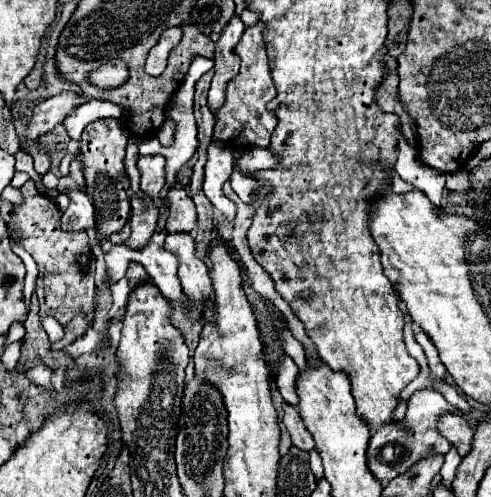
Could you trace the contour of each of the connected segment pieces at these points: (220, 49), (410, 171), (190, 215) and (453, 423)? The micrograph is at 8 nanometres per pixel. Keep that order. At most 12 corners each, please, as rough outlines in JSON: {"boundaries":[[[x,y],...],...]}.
{"boundaries":[[[235,13],[215,47],[209,107],[223,103],[227,79],[239,73],[235,45],[245,31]],[[400,125],[393,171],[441,205],[445,174],[429,169]],[[175,183],[167,191],[167,231],[191,231],[195,203]],[[443,413],[439,431],[467,455],[473,429],[461,415]]]}

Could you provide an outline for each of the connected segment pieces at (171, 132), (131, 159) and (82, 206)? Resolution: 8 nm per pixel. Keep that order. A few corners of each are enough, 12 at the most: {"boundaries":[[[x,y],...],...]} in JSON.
{"boundaries":[[[167,119],[159,129],[157,139],[163,147],[175,141],[175,121]],[[129,141],[125,169],[131,179],[131,193],[141,193],[137,167],[139,141]],[[79,190],[65,191],[65,231],[97,229],[95,207]]]}

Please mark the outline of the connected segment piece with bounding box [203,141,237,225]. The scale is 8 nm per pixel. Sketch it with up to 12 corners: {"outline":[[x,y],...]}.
{"outline":[[213,141],[207,155],[203,191],[235,223],[237,205],[221,187],[231,177],[231,149]]}

